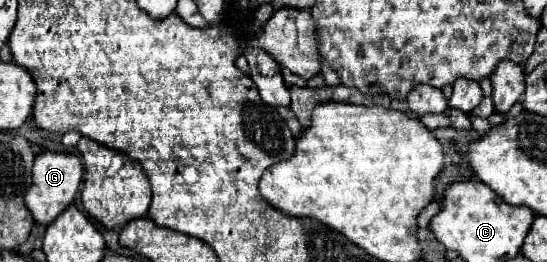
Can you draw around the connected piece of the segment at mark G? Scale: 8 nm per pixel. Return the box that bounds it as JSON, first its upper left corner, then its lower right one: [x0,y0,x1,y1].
[23,150,83,226]

